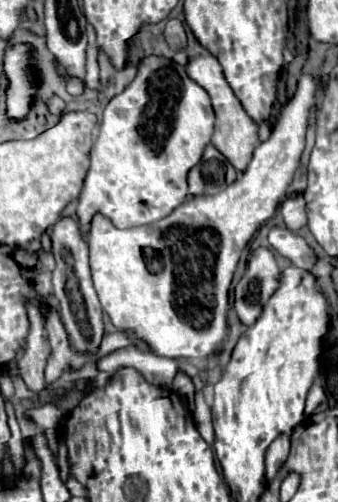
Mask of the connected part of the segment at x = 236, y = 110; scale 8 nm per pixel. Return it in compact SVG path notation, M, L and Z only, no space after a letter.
M198 55L192 57L186 65L186 73L188 77L192 77L192 81L196 81L202 89L206 89L206 93L212 99L212 107L216 113L216 123L214 123L214 137L212 143L216 145L216 149L238 169L244 171L248 161L252 159L252 151L254 145L258 145L258 127L256 123L246 115L246 111L242 109L240 101L236 99L234 91L230 89L228 81L222 75L222 67L218 63L218 59L214 55Z

